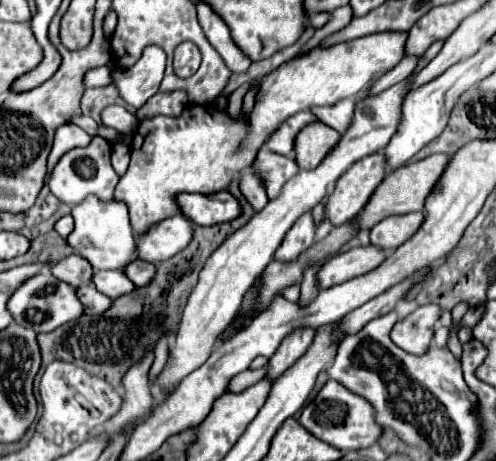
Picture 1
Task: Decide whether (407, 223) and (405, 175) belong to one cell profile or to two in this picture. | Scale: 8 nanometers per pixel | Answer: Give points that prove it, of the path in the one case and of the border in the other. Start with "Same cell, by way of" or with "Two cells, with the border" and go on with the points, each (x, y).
Two cells, with the border (370, 230), (376, 224), (378, 224), (378, 222), (381, 222), (384, 218), (393, 215), (423, 213)

